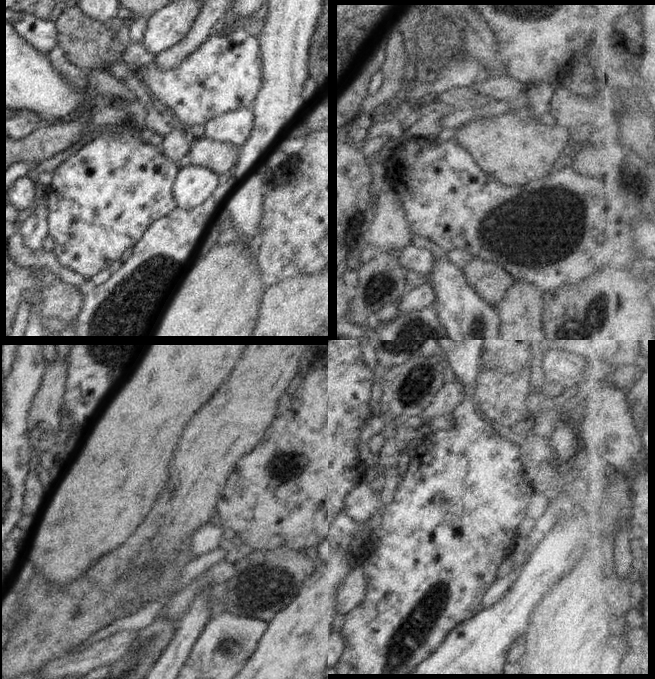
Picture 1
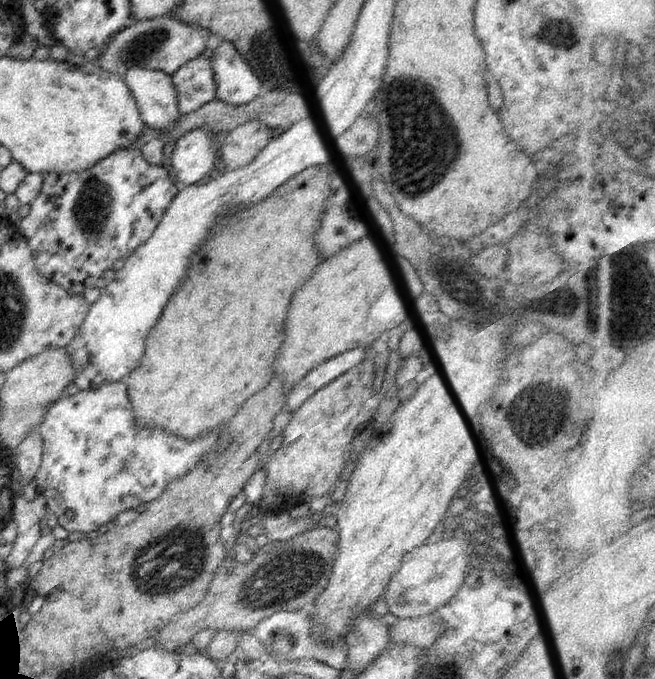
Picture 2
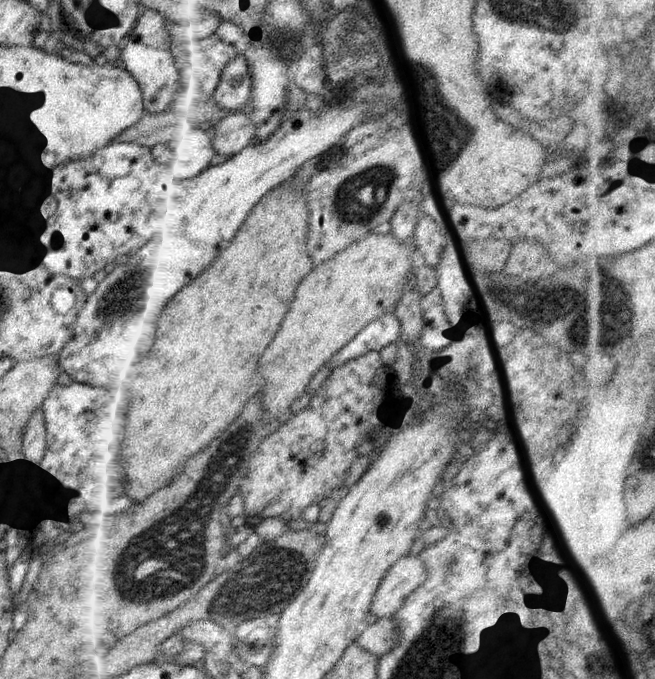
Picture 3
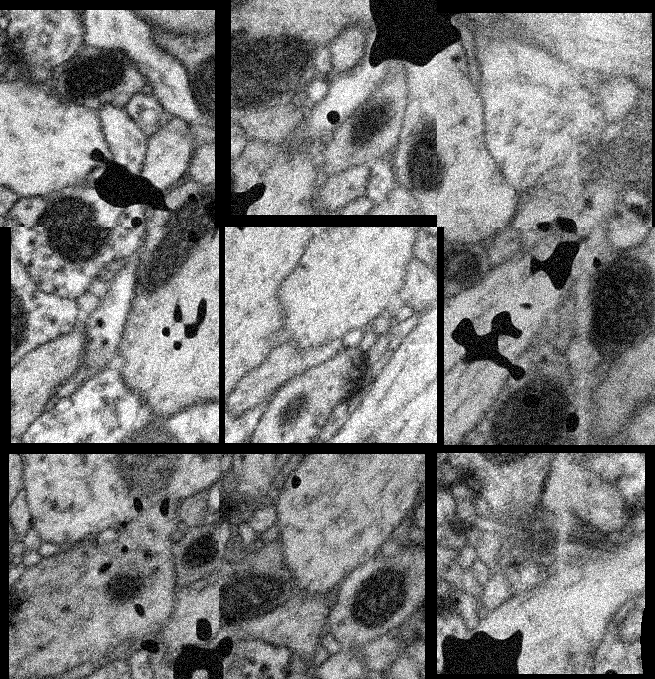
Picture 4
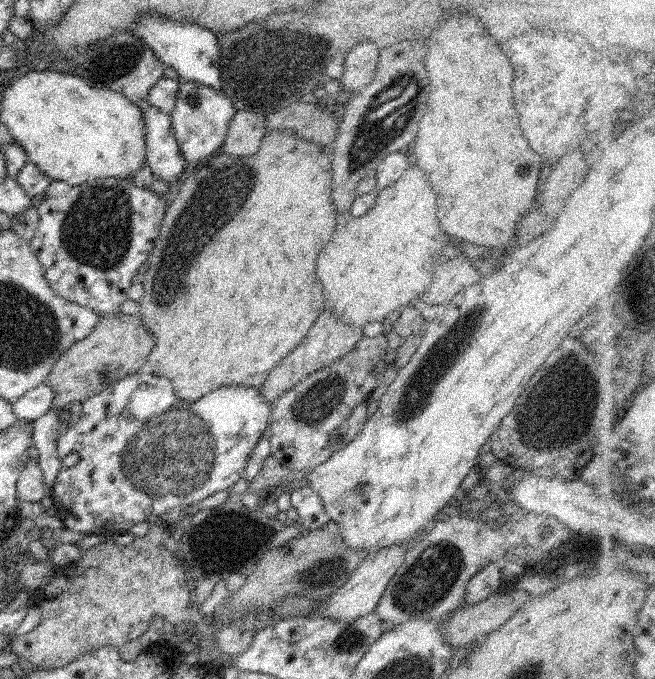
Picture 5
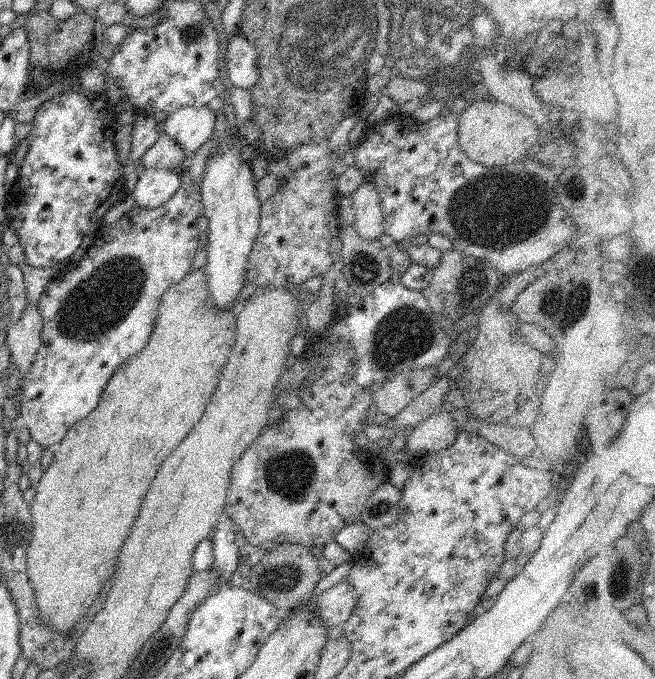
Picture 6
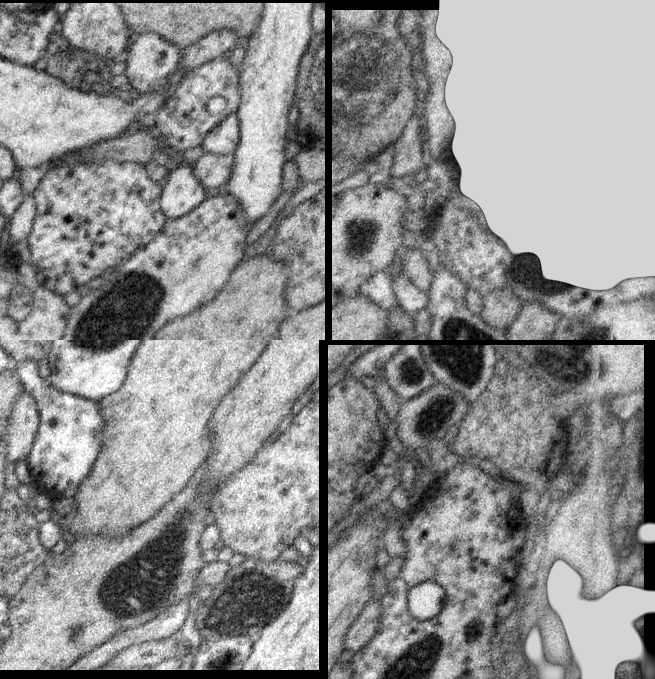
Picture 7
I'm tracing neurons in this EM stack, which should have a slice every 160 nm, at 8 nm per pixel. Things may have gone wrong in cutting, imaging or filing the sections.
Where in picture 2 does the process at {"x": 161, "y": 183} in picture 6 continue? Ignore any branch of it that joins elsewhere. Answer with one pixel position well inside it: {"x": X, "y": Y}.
{"x": 195, "y": 155}

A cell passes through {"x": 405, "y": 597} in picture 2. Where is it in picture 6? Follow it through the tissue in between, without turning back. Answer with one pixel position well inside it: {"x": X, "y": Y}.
{"x": 335, "y": 607}

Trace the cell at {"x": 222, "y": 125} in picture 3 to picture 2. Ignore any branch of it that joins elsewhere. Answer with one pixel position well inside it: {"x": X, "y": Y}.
{"x": 244, "y": 144}

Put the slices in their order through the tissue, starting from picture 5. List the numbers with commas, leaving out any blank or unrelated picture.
5, 4, 2, 3, 7, 1, 6

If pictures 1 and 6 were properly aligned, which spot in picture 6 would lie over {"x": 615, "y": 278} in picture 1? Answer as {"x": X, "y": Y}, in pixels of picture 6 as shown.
{"x": 595, "y": 259}

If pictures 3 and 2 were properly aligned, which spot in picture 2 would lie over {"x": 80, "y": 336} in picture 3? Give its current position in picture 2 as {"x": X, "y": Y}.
{"x": 74, "y": 335}

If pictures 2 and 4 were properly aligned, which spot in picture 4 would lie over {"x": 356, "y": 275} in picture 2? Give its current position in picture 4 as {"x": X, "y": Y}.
{"x": 324, "y": 280}

